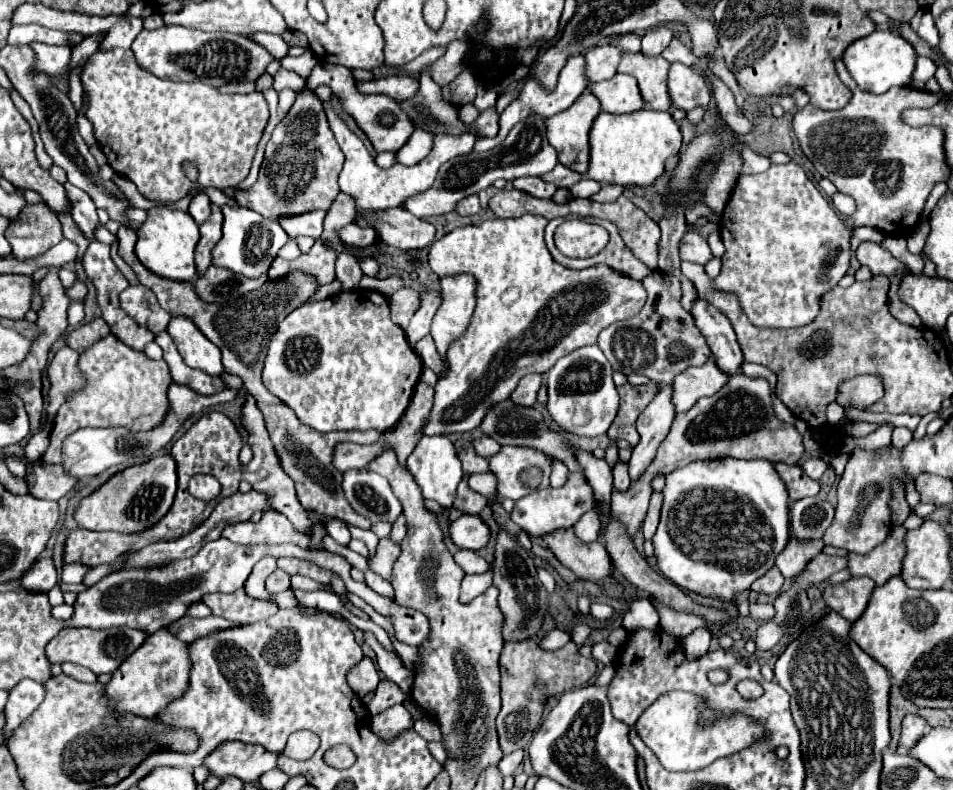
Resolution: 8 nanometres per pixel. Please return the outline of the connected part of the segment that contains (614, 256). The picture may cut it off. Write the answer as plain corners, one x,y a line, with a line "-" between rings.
560,219
548,221
548,225
546,225
546,247
552,253
554,261
560,263
560,265
564,265
564,267
568,267
568,269
588,269
588,267
596,267
596,265
606,265
606,267
610,267
610,269
614,269
614,271
618,271
618,273
622,273
622,275
626,275
630,279
636,279
636,281
644,279
644,275
652,273
652,269
648,269
648,267
644,267
644,263
636,261
634,255
628,251
628,247
624,247
624,243
622,243
622,239
620,239
614,223
602,221
602,219
596,219
596,223
608,231
608,235
610,235
608,245
596,257
570,259
570,257
564,257
556,249
554,239
552,239
554,229
560,225

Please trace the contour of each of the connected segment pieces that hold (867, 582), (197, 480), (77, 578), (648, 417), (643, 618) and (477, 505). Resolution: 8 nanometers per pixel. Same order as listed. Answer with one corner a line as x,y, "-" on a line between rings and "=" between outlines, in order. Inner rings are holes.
852,577
846,583
828,585
822,593
822,601
830,611
854,623
864,613
874,587
876,585
868,577
=
198,474
190,479
188,490
195,498
209,502
219,495
221,485
210,475
=
64,565
64,571
62,571
61,574
62,583
67,584
80,583
86,571
88,571
86,567
78,567
78,565
=
670,385
660,387
660,393
656,395
656,399
640,413
636,421
640,443
632,449
632,459
628,461
628,471
630,471
632,481
638,481
642,477
646,467
656,457
660,443
668,435
668,429
674,419
670,393
672,393
=
636,599
630,603
630,609
626,611
622,625
628,633
636,633
640,629
658,631
660,629
660,617
658,617
656,607
648,599
=
466,477
462,479
462,483
458,485
456,491
456,499
454,499
454,509
458,509
460,513
468,513
468,515
480,515
480,511
486,507
486,497
472,491
470,487
466,487

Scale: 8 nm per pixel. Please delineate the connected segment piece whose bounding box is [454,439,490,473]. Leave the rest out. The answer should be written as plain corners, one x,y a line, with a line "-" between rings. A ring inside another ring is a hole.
458,439
454,445
456,445
458,459
462,461
462,471
464,473
488,473
490,471
488,459
476,455
472,451
472,445
470,445
468,439

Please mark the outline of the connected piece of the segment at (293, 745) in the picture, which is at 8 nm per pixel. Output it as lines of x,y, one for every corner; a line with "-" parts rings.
308,730
296,731
289,736
283,753
296,753
292,759
306,760
316,752
319,745
320,739
316,734

